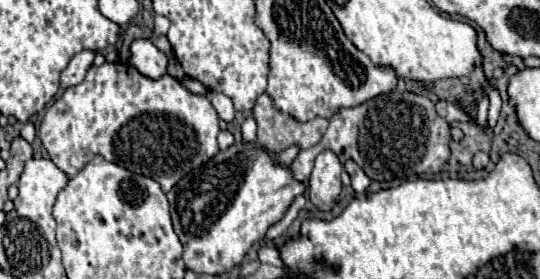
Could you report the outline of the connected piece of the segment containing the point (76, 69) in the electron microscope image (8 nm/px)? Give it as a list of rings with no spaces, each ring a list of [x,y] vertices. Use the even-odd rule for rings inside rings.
[[[81,51],[81,53],[77,53],[71,59],[71,63],[67,65],[67,69],[61,73],[61,87],[67,89],[67,87],[73,87],[73,85],[81,83],[85,79],[85,73],[93,65],[93,59],[95,59],[93,51]]]

